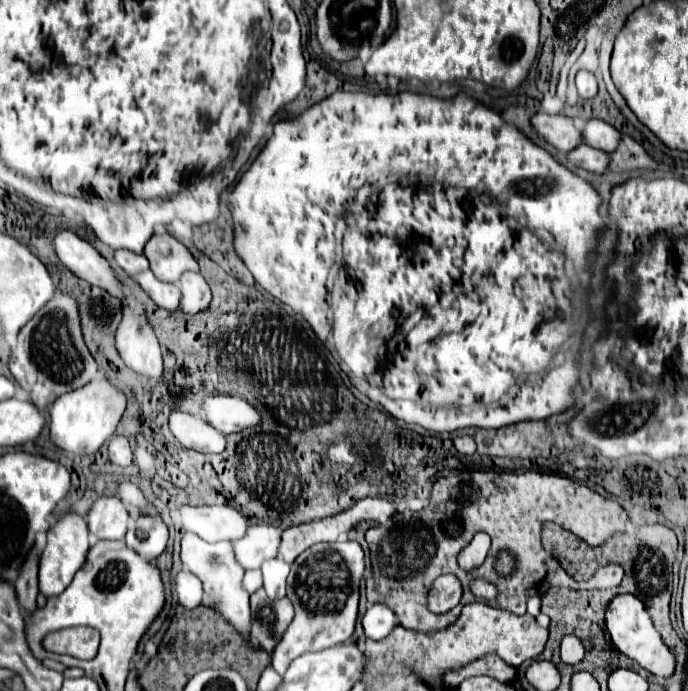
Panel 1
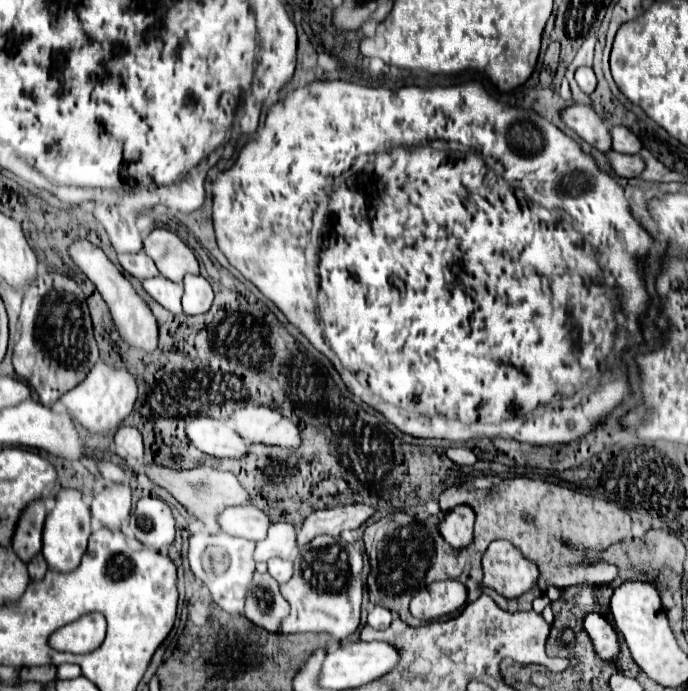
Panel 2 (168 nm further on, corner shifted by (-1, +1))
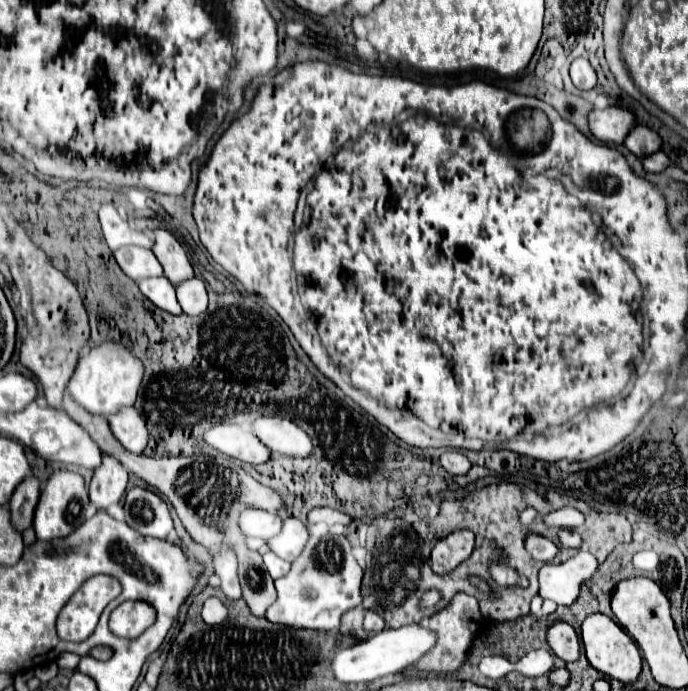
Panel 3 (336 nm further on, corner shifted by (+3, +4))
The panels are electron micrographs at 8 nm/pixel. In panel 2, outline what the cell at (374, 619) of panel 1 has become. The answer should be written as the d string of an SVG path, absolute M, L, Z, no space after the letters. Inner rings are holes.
M376 606L376 608L368 614L368 624L370 624L372 628L376 628L376 630L388 628L390 622L392 622L392 614L390 614L390 610L386 610L386 608L382 608L382 606Z

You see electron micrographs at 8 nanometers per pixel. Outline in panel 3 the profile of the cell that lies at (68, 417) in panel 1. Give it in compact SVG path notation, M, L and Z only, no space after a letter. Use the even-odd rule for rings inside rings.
M104 343L82 353L76 373L72 375L72 381L68 383L66 391L88 413L108 417L112 413L118 413L126 405L134 405L136 393L142 383L142 375L144 367L140 359L128 353L120 343Z

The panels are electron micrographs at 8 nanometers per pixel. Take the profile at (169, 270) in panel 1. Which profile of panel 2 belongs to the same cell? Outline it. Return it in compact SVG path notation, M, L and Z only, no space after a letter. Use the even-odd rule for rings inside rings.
M152 230L144 238L144 252L160 268L160 276L172 282L182 282L186 274L198 274L198 262L192 250L170 230Z

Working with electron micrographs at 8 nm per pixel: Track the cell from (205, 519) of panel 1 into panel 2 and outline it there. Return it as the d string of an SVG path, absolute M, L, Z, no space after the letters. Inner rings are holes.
M234 506L226 508L220 516L218 522L224 532L236 534L248 540L264 540L270 528L270 518L256 506Z

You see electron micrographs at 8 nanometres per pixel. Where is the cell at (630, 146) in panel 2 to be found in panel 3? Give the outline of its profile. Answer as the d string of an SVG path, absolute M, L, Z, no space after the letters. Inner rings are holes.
M638 125L626 135L624 147L628 151L632 151L636 157L646 157L660 149L660 137L654 131L650 131L648 127Z

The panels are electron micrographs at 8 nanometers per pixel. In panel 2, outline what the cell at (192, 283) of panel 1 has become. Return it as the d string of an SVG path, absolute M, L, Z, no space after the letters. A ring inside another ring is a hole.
M192 274L184 278L184 296L182 296L184 314L190 314L190 316L204 314L210 310L212 300L214 300L214 292L206 278L192 276Z

